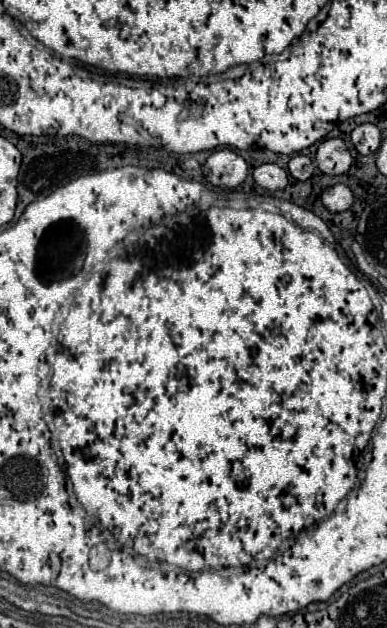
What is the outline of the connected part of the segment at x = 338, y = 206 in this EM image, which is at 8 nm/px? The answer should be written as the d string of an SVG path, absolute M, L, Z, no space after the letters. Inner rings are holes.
M334 184L322 192L322 204L330 212L344 212L352 206L352 192L346 184Z

